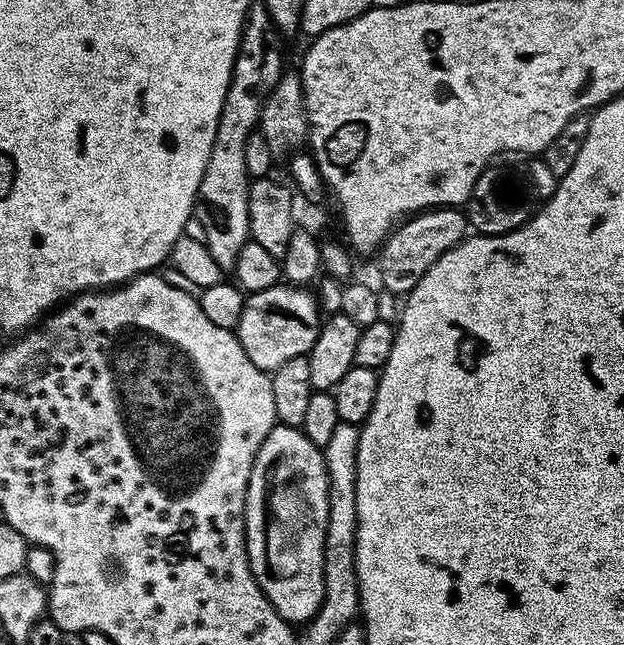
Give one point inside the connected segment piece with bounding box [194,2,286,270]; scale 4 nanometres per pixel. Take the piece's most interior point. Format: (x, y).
(222, 208)

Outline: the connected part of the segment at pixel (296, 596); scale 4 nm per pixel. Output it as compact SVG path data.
M277 426L266 434L266 442L258 450L254 458L254 466L250 470L250 482L248 483L248 493L244 503L244 541L248 543L248 561L252 567L254 578L258 586L266 594L266 598L278 610L278 614L283 620L288 621L293 626L303 626L315 616L320 604L324 600L324 547L326 542L326 530L328 529L328 471L324 461L324 453L321 448L314 446L310 438L300 428L285 428Z

